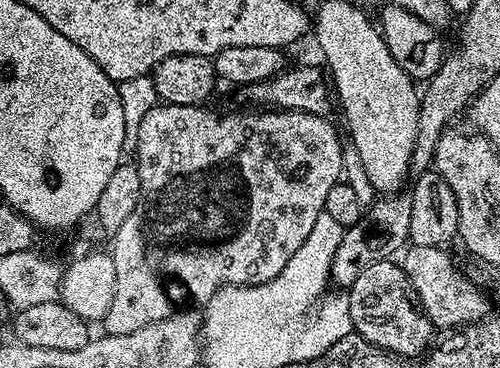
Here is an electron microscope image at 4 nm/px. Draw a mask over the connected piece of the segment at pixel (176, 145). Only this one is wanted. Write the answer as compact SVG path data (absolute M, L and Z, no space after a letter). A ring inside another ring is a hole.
M157 104L153 109L144 116L142 124L137 128L138 146L134 155L134 161L138 168L138 176L142 180L142 192L140 193L140 203L138 208L134 208L134 212L130 212L130 220L126 220L126 224L122 224L122 228L118 228L118 232L111 235L110 253L114 260L114 300L110 304L110 308L106 312L106 316L102 320L102 326L109 334L125 334L126 332L138 332L138 328L146 328L146 324L154 324L154 320L162 320L166 316L170 316L174 312L172 306L172 298L168 295L168 289L176 290L181 286L194 301L204 304L216 292L224 286L263 286L265 282L274 280L278 276L278 272L282 272L282 268L286 268L286 264L290 260L290 256L294 256L294 252L298 252L298 248L302 248L302 244L306 240L306 236L310 236L310 228L314 228L314 220L318 220L318 216L324 213L324 205L326 204L326 195L330 192L330 188L334 188L336 182L341 181L343 171L343 145L342 134L336 131L334 123L330 122L327 117L322 115L312 115L306 111L296 110L280 110L264 108L260 114L251 114L251 109L244 108L244 111L236 110L233 114L219 114L216 110L211 110L211 105L201 104L199 106L170 106L167 104Z

